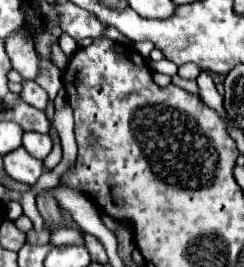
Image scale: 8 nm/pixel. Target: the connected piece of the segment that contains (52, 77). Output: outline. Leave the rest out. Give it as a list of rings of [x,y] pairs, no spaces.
[[[41,59],[41,73],[39,73],[39,77],[35,79],[47,93],[49,93],[49,105],[47,105],[47,109],[45,109],[45,115],[47,115],[47,119],[49,121],[53,121],[53,113],[55,113],[55,109],[53,109],[53,99],[55,99],[55,95],[57,95],[57,91],[61,89],[61,69],[57,69],[53,63],[49,63],[49,61],[45,61],[45,59]]]

